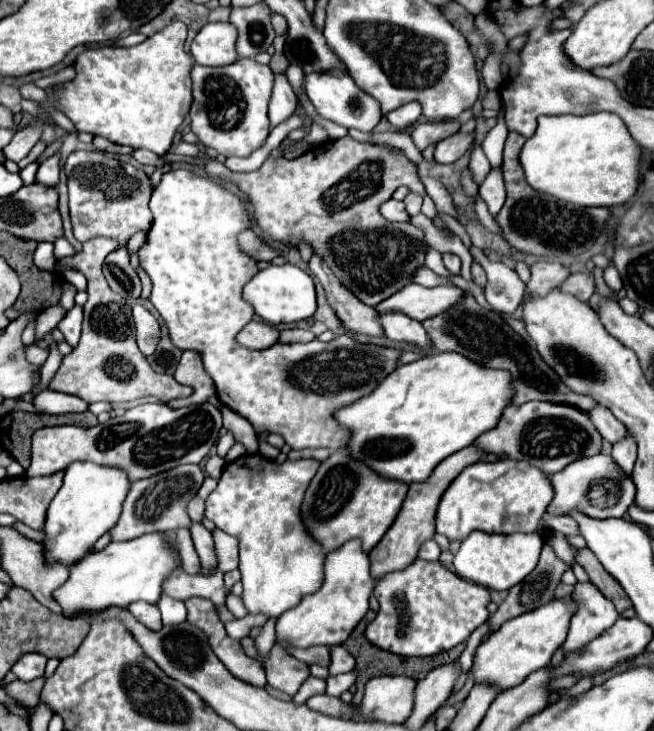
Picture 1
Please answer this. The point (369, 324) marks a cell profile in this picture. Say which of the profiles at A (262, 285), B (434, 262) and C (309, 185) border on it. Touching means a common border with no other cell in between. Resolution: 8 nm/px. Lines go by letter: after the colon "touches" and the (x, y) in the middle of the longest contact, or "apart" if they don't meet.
A: touches (309, 272)
B: apart
C: touches (341, 282)

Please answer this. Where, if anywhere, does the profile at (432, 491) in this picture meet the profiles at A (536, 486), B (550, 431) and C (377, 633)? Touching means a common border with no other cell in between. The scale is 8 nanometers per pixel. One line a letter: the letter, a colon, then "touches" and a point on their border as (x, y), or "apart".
A: touches (446, 488)
B: touches (479, 448)
C: touches (396, 570)

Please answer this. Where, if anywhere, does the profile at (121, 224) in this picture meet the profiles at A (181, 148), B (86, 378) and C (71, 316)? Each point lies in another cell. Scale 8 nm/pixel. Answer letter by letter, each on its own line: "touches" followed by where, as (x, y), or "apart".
A: apart
B: touches (103, 237)
C: apart

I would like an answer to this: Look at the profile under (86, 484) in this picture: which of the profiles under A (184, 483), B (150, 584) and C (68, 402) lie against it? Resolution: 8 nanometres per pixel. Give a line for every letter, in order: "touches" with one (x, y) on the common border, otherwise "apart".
A: touches (121, 508)
B: touches (80, 558)
C: apart

